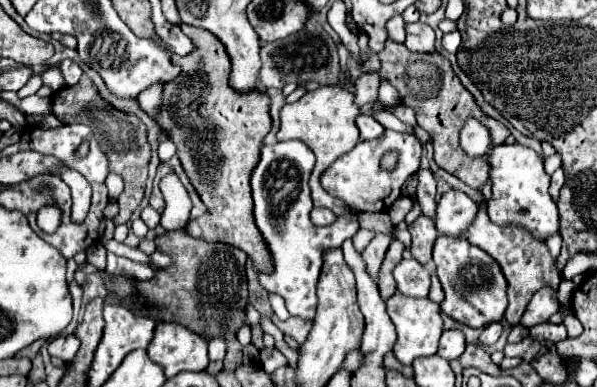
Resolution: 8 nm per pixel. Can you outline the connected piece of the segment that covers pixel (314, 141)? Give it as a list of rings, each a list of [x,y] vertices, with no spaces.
[[[329,85],[329,87],[321,87],[317,91],[309,91],[299,101],[289,103],[281,109],[281,127],[277,131],[277,141],[299,139],[315,153],[317,163],[315,163],[315,169],[313,169],[311,179],[309,179],[313,205],[315,207],[327,207],[335,215],[345,215],[349,211],[349,207],[341,199],[329,195],[321,187],[319,177],[337,157],[341,157],[345,151],[351,151],[359,143],[359,129],[355,125],[357,115],[359,115],[359,107],[355,105],[355,95],[351,91],[347,91],[345,87],[339,87],[339,85]]]

